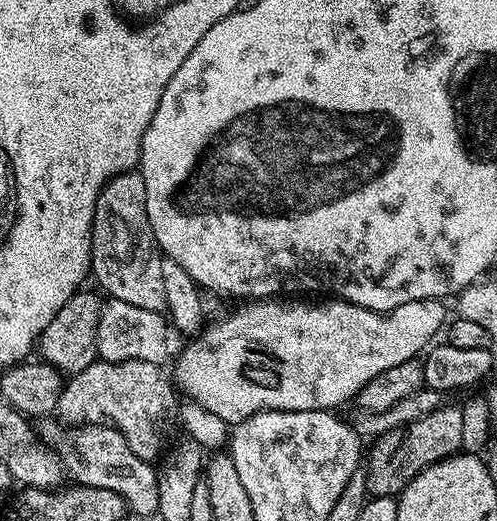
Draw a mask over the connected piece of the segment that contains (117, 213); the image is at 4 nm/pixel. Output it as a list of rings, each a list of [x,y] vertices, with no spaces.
[[[130,171],[112,177],[95,203],[91,243],[92,280],[97,280],[114,301],[132,303],[134,307],[161,313],[166,308],[160,266],[162,258],[147,219],[145,188],[140,172]]]

